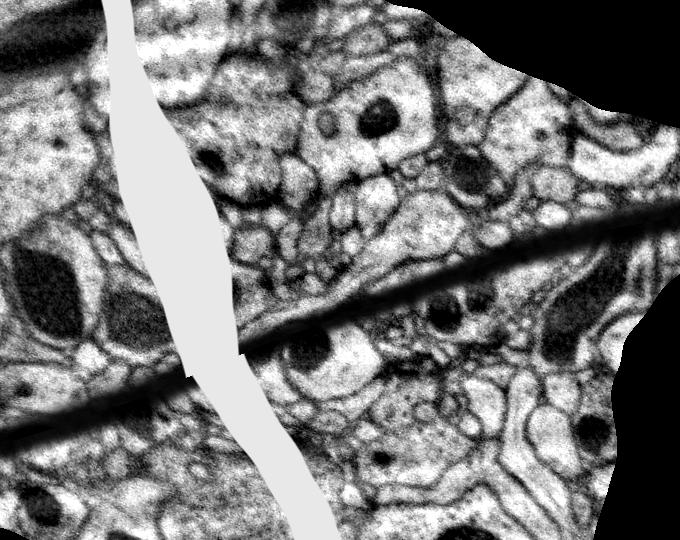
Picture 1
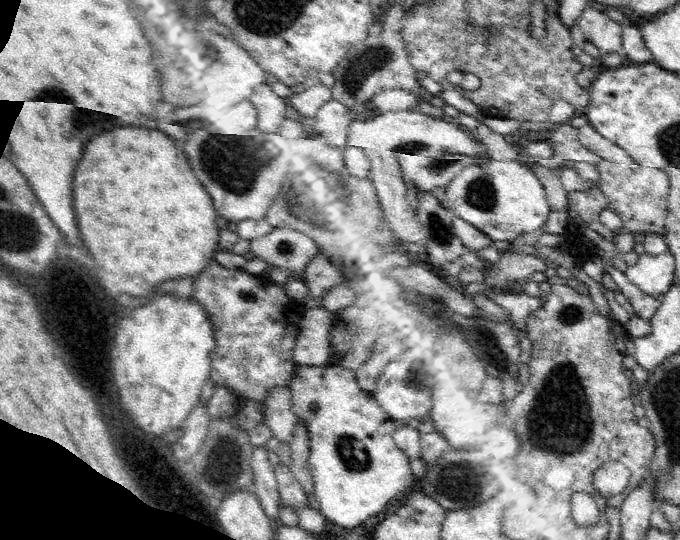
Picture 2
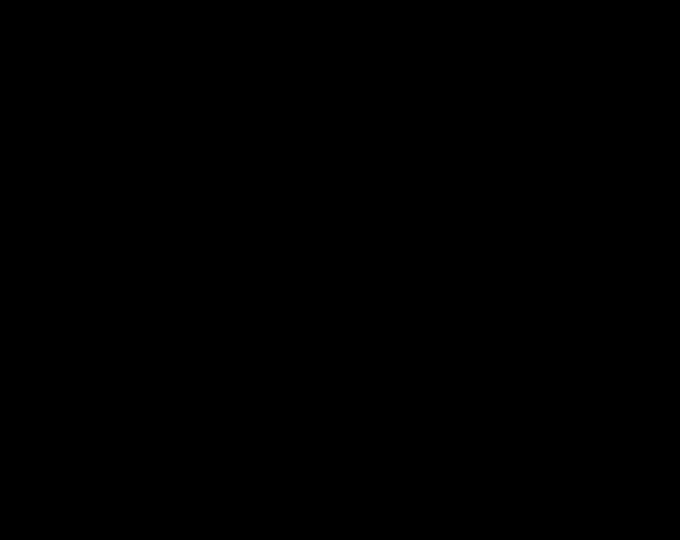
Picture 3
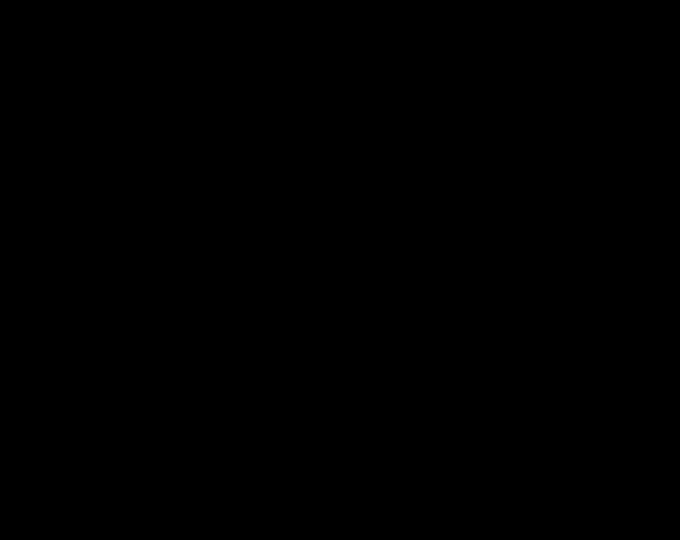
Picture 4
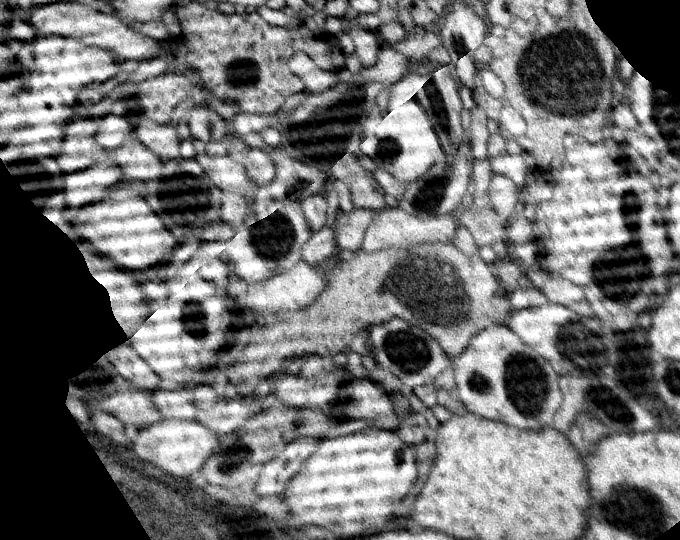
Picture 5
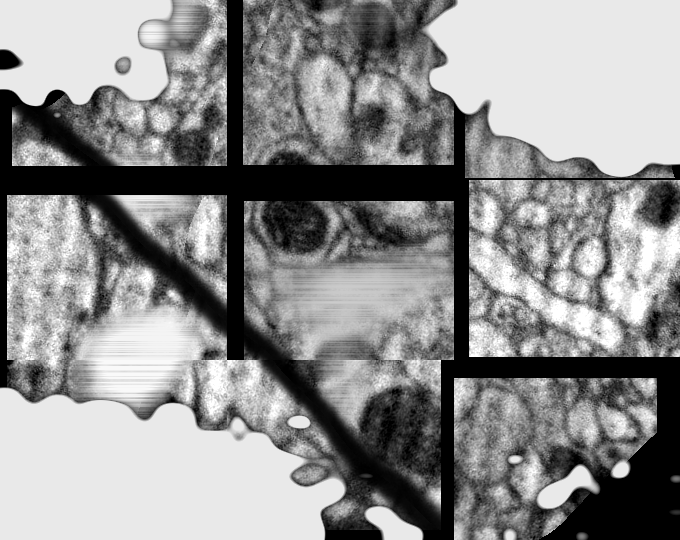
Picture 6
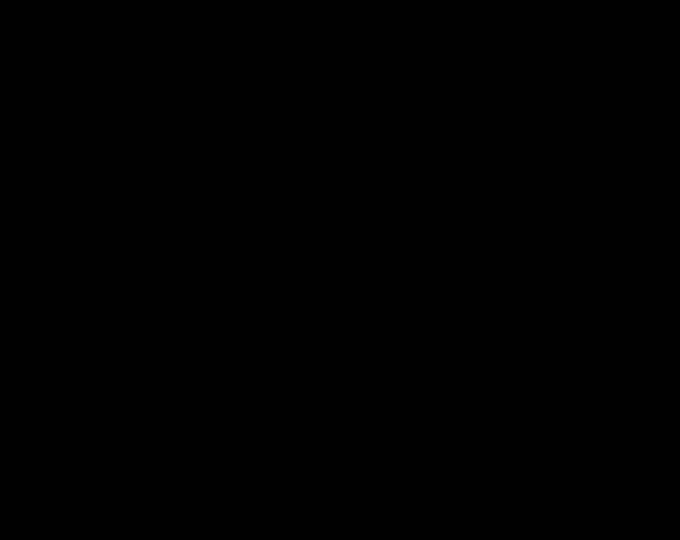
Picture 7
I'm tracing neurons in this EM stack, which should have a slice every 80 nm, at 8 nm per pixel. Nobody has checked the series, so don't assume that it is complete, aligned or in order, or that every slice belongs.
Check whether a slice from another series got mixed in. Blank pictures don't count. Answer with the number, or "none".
6

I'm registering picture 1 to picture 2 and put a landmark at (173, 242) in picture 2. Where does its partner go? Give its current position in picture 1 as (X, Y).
(50, 167)

